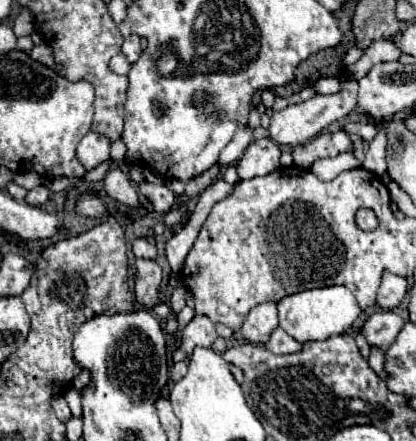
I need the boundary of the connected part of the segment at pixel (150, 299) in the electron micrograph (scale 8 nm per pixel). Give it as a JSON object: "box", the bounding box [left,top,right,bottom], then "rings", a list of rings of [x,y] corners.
{"box":[135,258,161,310],"rings":[[[137,258],[135,262],[135,298],[141,306],[151,310],[159,304],[161,290],[161,268],[155,260]]]}

